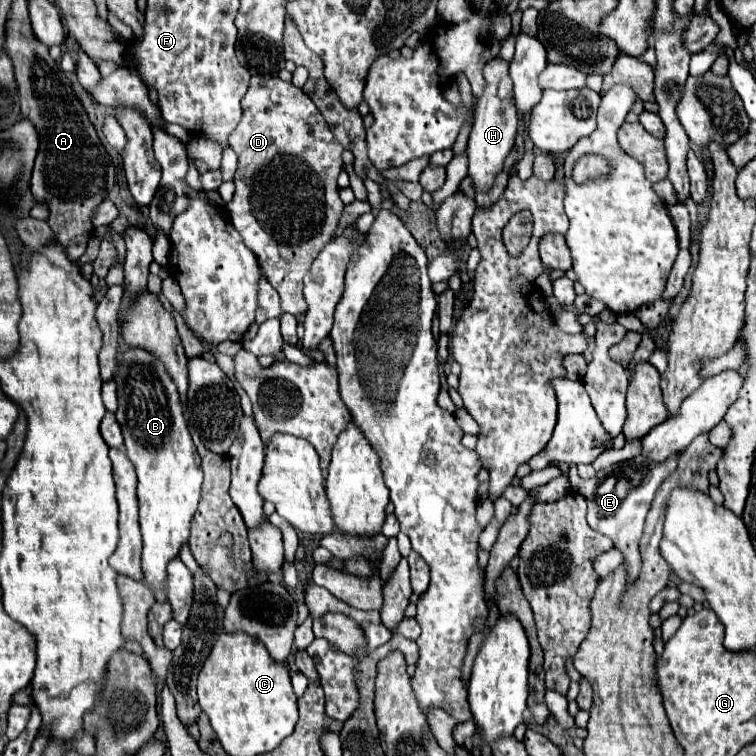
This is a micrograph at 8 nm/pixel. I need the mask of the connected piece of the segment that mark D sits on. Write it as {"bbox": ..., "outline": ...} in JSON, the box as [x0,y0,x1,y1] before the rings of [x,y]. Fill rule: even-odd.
{"bbox":[222,75,344,315],"outline":[[[254,75],[250,87],[242,99],[242,123],[238,123],[234,135],[230,135],[230,147],[222,155],[222,179],[236,183],[234,199],[226,205],[234,229],[244,239],[244,245],[256,255],[262,275],[278,291],[282,301],[282,311],[292,315],[302,315],[306,311],[306,301],[302,295],[304,277],[310,271],[314,259],[322,247],[334,237],[344,203],[338,197],[336,177],[342,171],[342,151],[344,147],[332,135],[328,123],[324,121],[312,99],[292,83],[280,77],[264,79]]]}

